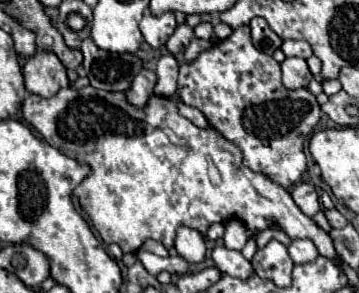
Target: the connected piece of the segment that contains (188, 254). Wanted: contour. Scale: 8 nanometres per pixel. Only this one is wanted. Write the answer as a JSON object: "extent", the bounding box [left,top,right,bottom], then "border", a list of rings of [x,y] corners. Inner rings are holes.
{"extent":[176,227,206,265],"border":[[[180,227],[176,233],[176,251],[182,259],[196,265],[206,259],[206,243],[202,235],[190,227]]]}

